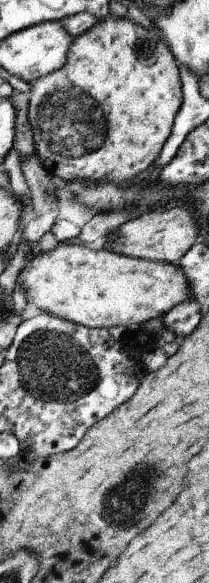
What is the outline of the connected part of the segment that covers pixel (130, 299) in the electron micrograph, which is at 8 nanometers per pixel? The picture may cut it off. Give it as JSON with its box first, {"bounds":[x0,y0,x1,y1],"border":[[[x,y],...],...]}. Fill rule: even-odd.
{"bounds":[16,242,192,330],"border":[[[79,242],[60,243],[47,253],[33,249],[27,266],[16,278],[25,292],[25,299],[38,310],[70,322],[108,330],[112,327],[130,329],[156,317],[164,316],[176,304],[192,300],[187,278],[177,265],[119,255],[106,249],[88,250]]]}

